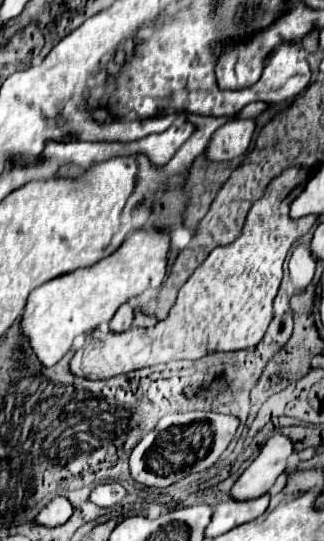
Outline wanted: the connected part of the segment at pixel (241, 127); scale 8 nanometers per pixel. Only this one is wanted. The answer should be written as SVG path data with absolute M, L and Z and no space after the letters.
M234 119L230 123L224 123L210 137L206 147L206 159L220 163L244 155L254 137L254 129L256 129L256 119L250 121Z

